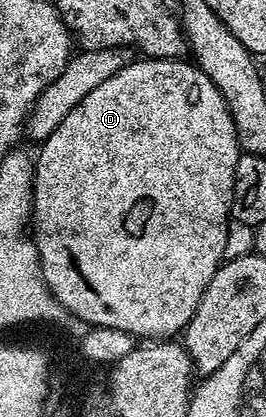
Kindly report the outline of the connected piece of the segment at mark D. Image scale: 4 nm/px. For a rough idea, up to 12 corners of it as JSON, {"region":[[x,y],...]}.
{"region":[[139,58],[40,143],[42,276],[185,332],[224,260],[220,89]]}

